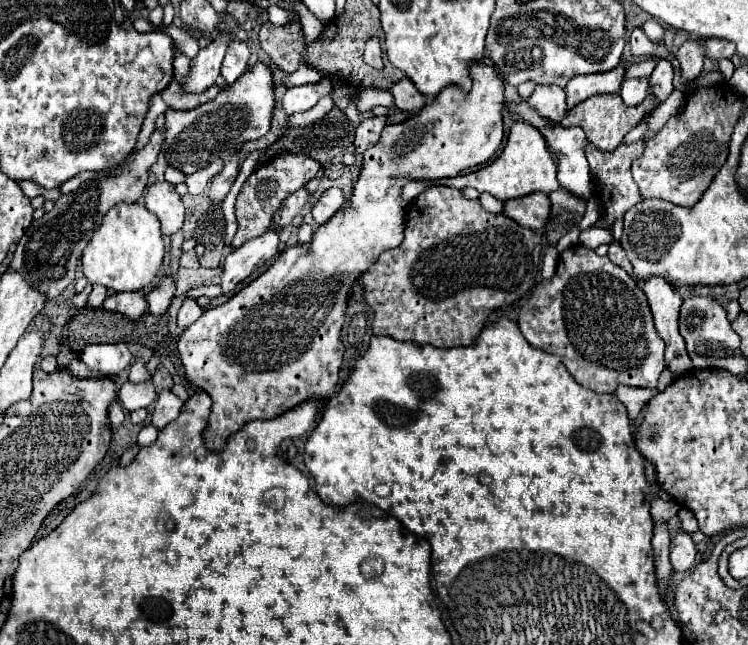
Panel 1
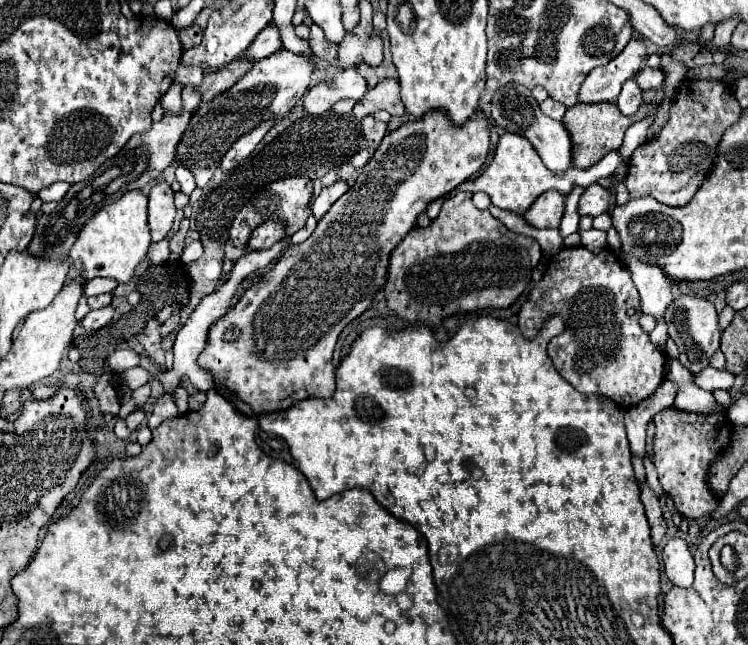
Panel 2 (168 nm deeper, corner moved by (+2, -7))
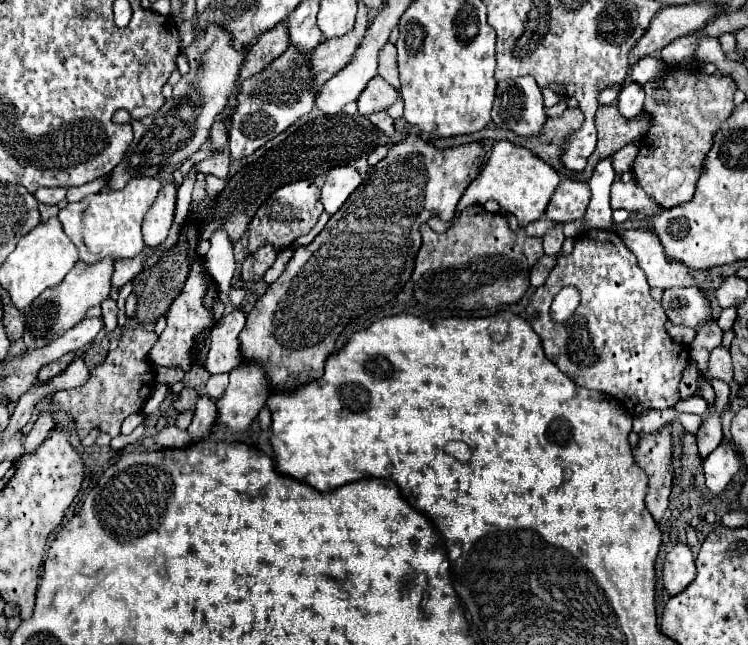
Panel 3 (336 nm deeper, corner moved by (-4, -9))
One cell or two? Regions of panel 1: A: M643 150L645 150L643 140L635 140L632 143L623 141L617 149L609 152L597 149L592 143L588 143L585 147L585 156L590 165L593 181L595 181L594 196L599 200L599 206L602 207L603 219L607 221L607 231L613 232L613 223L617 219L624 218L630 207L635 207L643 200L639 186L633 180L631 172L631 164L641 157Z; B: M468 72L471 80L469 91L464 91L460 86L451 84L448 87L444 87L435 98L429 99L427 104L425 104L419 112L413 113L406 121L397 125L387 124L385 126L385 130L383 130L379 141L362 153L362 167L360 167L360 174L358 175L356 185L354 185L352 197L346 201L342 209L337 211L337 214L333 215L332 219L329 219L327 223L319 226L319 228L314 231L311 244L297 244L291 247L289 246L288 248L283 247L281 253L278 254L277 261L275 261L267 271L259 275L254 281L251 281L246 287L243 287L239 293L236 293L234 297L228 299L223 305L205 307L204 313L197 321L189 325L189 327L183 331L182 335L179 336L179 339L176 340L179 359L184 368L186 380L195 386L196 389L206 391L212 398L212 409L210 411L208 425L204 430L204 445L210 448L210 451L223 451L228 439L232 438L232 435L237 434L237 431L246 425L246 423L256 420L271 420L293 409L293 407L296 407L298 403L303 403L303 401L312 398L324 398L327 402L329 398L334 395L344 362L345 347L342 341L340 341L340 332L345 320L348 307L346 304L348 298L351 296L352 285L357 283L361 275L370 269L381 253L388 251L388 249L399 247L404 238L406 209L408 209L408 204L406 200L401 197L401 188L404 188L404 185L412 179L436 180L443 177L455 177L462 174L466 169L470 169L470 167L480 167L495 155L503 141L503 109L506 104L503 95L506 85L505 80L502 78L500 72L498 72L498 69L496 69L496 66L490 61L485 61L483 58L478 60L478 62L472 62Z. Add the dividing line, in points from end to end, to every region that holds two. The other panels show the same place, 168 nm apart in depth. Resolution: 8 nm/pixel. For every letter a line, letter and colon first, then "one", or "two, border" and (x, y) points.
A: one
B: one

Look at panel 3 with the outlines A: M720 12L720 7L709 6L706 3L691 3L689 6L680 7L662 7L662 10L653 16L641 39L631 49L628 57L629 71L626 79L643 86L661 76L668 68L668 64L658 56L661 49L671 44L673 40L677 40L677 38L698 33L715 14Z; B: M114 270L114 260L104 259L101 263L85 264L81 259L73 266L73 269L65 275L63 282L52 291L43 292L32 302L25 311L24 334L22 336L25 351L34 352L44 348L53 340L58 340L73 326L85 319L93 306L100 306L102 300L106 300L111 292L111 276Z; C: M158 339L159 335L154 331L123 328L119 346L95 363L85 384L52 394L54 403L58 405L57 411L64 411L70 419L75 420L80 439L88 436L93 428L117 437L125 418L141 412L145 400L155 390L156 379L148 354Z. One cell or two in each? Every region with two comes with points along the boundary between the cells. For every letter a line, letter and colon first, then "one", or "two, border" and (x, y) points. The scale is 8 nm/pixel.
A: two, border (657, 55), (645, 55), (629, 67)
B: one
C: one

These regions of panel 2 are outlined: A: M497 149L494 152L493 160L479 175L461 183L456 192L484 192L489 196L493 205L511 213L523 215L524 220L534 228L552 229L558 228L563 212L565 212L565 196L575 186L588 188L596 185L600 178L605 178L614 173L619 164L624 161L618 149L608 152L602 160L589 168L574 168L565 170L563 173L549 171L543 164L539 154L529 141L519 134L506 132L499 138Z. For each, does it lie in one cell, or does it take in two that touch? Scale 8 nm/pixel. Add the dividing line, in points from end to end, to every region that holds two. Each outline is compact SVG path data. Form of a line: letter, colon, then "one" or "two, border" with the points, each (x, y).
A: two, border (565, 195), (557, 189), (548, 189), (521, 214)

